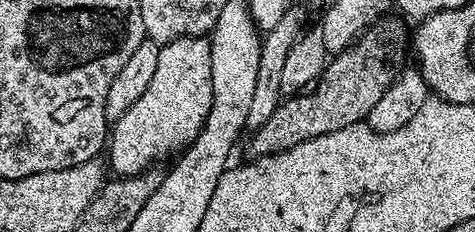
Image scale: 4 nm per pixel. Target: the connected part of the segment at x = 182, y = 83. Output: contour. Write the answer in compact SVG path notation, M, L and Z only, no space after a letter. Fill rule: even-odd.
M187 36L160 45L154 79L146 94L114 121L106 144L107 163L117 177L136 176L159 165L167 156L175 157L196 140L212 106L212 71L208 36Z

